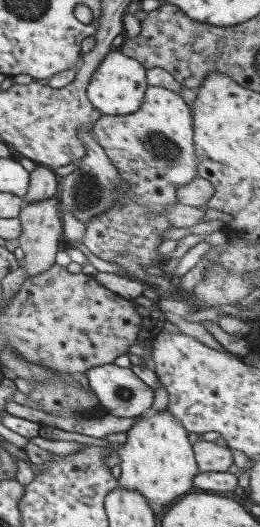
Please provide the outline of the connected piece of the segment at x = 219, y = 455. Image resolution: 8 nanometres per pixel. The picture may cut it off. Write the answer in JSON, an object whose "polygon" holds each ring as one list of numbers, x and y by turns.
{"polygon":[[196,440,192,445,197,470,202,472,226,472,233,463,233,455,227,446,211,441]]}

